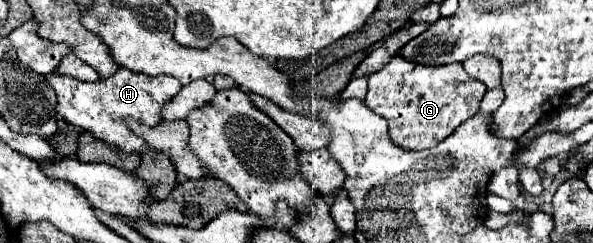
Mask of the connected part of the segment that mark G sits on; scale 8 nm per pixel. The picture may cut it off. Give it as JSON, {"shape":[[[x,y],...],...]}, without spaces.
{"shape":[[[393,57],[381,71],[371,73],[367,77],[369,87],[367,87],[367,97],[365,103],[381,117],[385,117],[387,125],[389,125],[389,137],[391,141],[395,141],[395,145],[399,145],[405,151],[423,151],[429,147],[435,147],[437,143],[441,143],[445,137],[449,137],[463,121],[467,121],[469,117],[473,117],[479,111],[481,99],[487,91],[487,87],[483,83],[479,83],[477,79],[469,77],[463,69],[461,63],[451,63],[451,65],[419,65],[419,63],[411,63],[403,57]]]}

